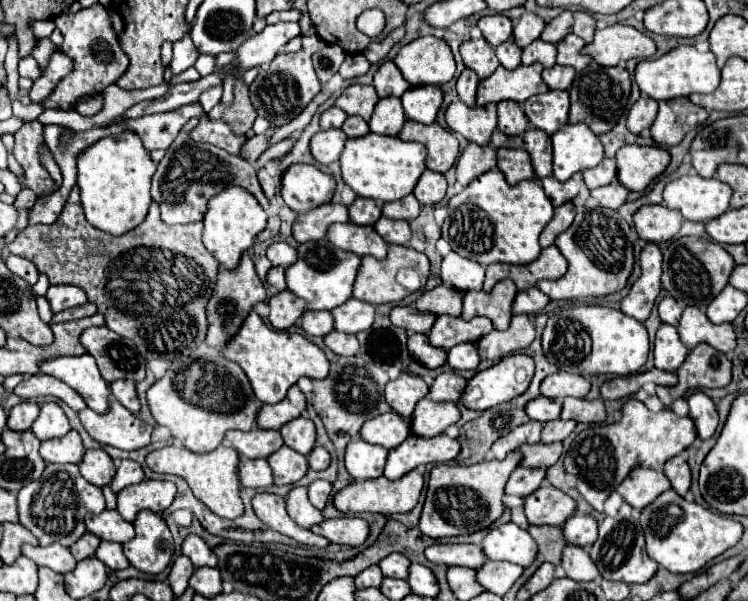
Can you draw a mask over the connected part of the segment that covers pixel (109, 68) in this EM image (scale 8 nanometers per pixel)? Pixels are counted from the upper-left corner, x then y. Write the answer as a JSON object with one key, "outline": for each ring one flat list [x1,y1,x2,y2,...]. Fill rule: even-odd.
{"outline":[[97,2,89,8,83,8,77,14,59,14,55,18,55,22,57,22,57,26,65,24,65,28,61,26,63,36,65,36,61,52,65,52,73,60,75,66,73,66,73,72,67,74,57,84,55,92,45,102,41,102,43,106,71,106,83,96,97,96,103,92,105,86,117,82,115,76,121,76,127,70,129,58,119,46,119,38,113,30,111,16,105,6,101,6]]}

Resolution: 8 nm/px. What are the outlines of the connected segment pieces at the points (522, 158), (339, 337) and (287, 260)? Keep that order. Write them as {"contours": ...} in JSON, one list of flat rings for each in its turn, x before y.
{"contours":[[[499,148,497,150,497,168,505,174,509,184,517,184,521,180,533,180,535,170,531,164,531,156,523,148]],[[337,330,325,336,325,344,339,356,355,356,359,352,359,340,353,334,345,334]],[[273,242,269,248,267,248,267,258,273,266,281,266,281,268,287,268,291,266,295,260,297,260,297,252,295,248,291,248,287,242]]]}

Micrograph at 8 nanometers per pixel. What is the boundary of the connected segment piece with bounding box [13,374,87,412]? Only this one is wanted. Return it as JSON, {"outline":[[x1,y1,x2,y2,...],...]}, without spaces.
{"outline":[[37,374,37,376,23,380,13,392,17,396,21,396,23,400,39,398,39,396,55,396,55,398,63,400,65,404,69,404,75,412,87,408,85,400,71,386,67,386,59,378,53,378,53,376,47,376,47,374]]}

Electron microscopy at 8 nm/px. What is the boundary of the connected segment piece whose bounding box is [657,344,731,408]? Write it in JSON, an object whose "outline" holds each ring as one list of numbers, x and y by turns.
{"outline":[[699,344,689,352,681,368,677,370,679,382,671,388,657,386,659,400,669,408,673,400,685,396,689,388,723,388,731,382,731,360,723,352,707,344]]}

